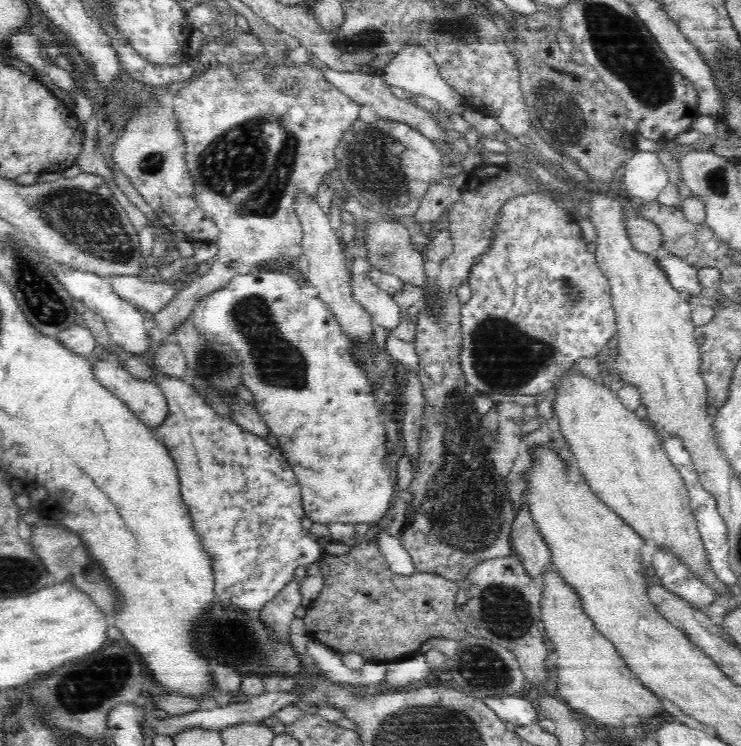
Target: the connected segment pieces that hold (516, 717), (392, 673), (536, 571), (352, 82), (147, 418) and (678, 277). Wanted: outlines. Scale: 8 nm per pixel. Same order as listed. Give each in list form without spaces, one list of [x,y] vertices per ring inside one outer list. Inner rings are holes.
[[[508,695],[483,700],[502,721],[512,722],[516,726],[526,726],[538,721],[539,709],[528,695]]]
[[[421,653],[410,656],[408,659],[394,660],[386,665],[388,665],[388,673],[383,682],[391,684],[397,689],[414,686],[410,682],[433,680],[434,674],[438,674],[437,670],[431,672],[428,663],[426,663],[426,657]],[[428,676],[432,676],[432,678],[428,678]]]
[[[525,500],[514,518],[512,538],[514,552],[519,556],[528,576],[541,580],[545,567],[551,564],[551,552],[544,537],[537,531]]]
[[[326,65],[323,66],[324,78],[339,88],[348,98],[355,99],[360,106],[372,106],[374,112],[380,116],[380,119],[390,119],[396,122],[404,122],[420,131],[426,138],[432,140],[442,140],[446,138],[444,125],[439,122],[437,117],[430,111],[421,109],[416,103],[400,99],[390,91],[389,85],[385,82],[382,75],[366,74],[365,72],[338,72],[332,70]]]
[[[95,359],[92,363],[94,378],[115,394],[151,429],[160,426],[168,414],[168,403],[162,389],[152,380],[136,379],[122,366]]]
[[[663,253],[660,257],[660,267],[668,274],[671,285],[686,296],[700,296],[702,285],[698,280],[698,269],[686,263],[682,258]]]

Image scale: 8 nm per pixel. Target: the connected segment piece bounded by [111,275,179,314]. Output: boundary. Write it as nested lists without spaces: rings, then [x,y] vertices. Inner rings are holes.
[[[134,275],[112,277],[115,278],[111,282],[114,292],[118,293],[124,300],[132,301],[140,309],[152,314],[160,312],[179,293],[178,288],[173,286],[172,282],[145,282]]]

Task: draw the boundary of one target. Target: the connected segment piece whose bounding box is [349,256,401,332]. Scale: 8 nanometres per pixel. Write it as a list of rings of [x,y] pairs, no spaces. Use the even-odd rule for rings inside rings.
[[[355,257],[349,267],[352,282],[352,294],[373,318],[374,325],[388,331],[394,331],[400,324],[400,307],[390,294],[370,280],[372,265],[367,258]]]

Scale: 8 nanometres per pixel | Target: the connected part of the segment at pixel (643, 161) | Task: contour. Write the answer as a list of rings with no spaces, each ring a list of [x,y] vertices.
[[[636,150],[632,158],[628,159],[628,162],[621,169],[621,174],[618,179],[624,182],[626,190],[630,193],[631,200],[634,202],[658,201],[659,195],[670,184],[668,181],[668,173],[660,159],[658,159],[658,155],[655,152],[642,150]]]

